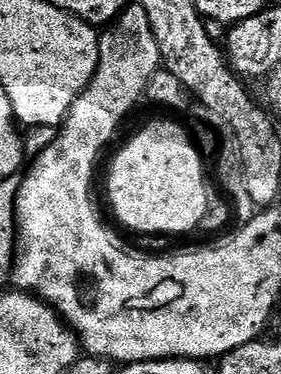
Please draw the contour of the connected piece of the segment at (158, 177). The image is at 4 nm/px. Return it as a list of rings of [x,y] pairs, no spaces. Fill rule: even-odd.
[[[157,120],[149,124],[138,136],[133,136],[117,152],[109,168],[109,204],[121,224],[137,232],[197,232],[203,214],[207,214],[207,202],[211,189],[205,185],[205,168],[197,148],[185,137],[185,132],[169,120]]]

